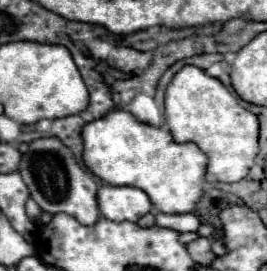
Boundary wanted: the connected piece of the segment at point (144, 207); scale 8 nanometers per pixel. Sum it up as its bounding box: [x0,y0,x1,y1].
[98,185,154,223]

